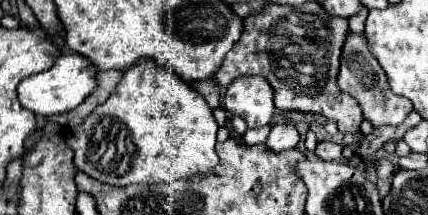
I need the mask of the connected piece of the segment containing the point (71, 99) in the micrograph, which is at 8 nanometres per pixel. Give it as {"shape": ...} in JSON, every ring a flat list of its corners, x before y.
{"shape":[[65,52,49,70,41,74,33,74,25,80,21,80,17,94,25,108,35,112,37,116,53,116,63,114,73,108,77,108,87,96,91,96,97,88,97,66,93,66,85,56,75,52]]}

